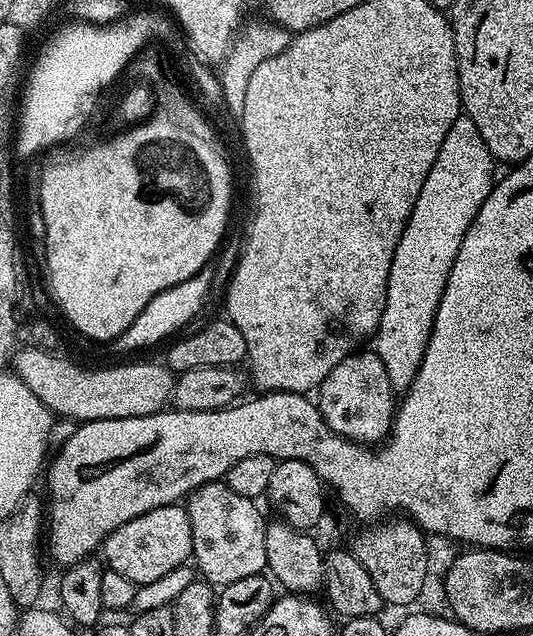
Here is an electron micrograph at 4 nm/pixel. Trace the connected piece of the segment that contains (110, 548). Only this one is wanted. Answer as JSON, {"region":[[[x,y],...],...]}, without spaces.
{"region":[[[181,505],[159,506],[142,516],[134,516],[134,520],[126,520],[114,532],[110,532],[102,543],[102,558],[107,569],[126,576],[126,580],[134,580],[137,586],[145,586],[166,576],[166,572],[174,572],[174,568],[185,565],[192,558],[192,529],[188,519],[187,509]]]}

